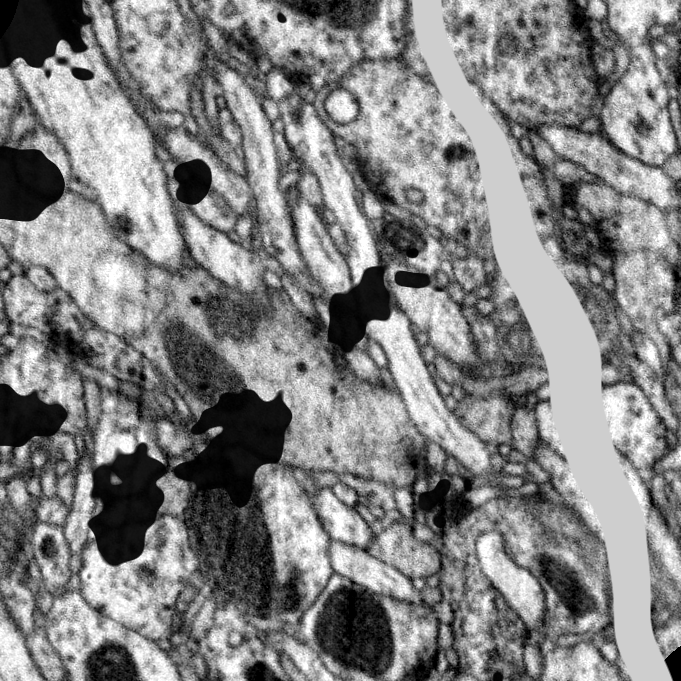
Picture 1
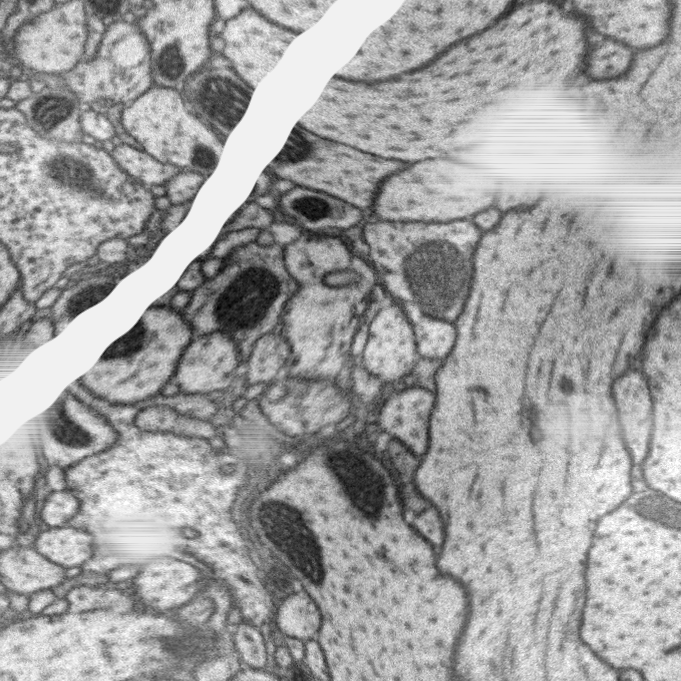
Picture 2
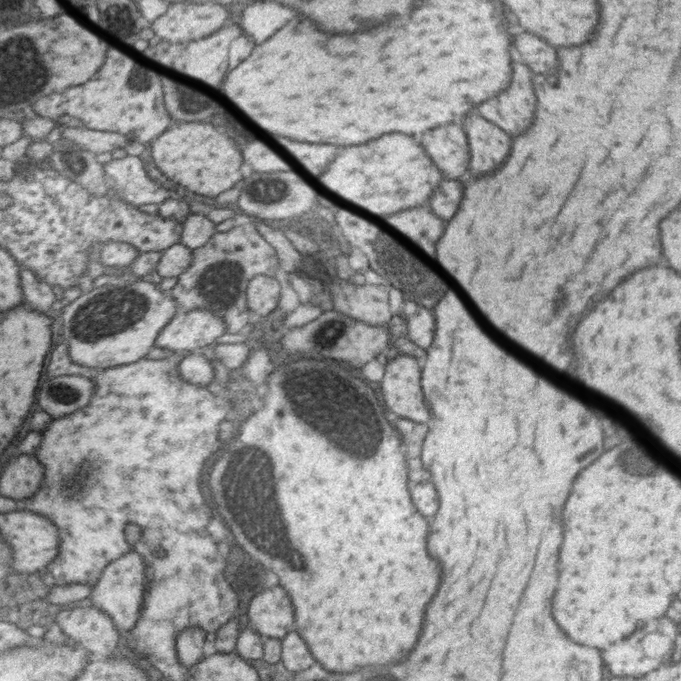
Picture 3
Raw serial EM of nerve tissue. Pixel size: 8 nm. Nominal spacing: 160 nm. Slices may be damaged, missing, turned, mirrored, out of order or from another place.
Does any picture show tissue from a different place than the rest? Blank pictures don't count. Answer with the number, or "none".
1

